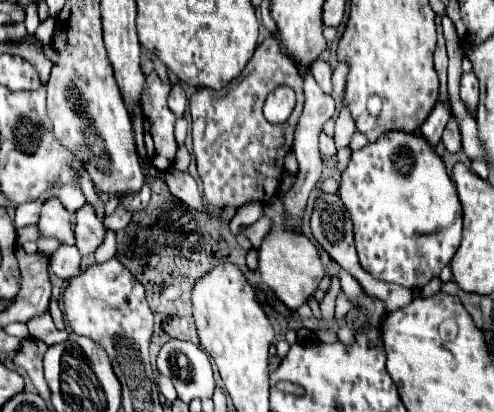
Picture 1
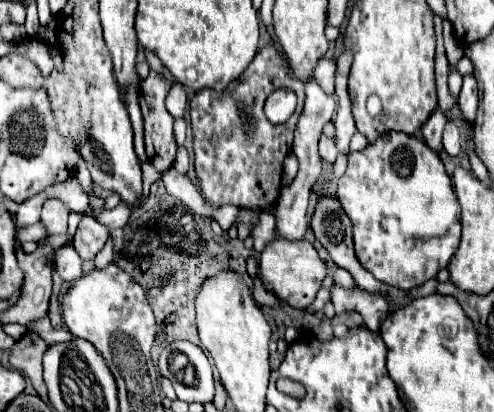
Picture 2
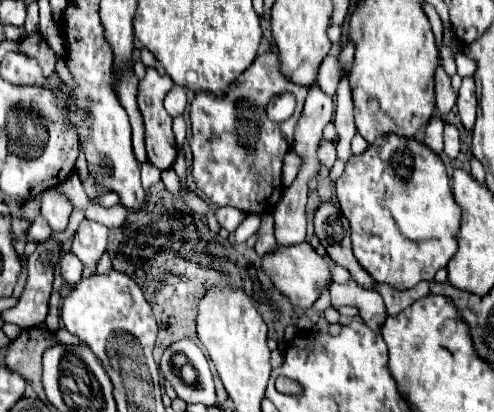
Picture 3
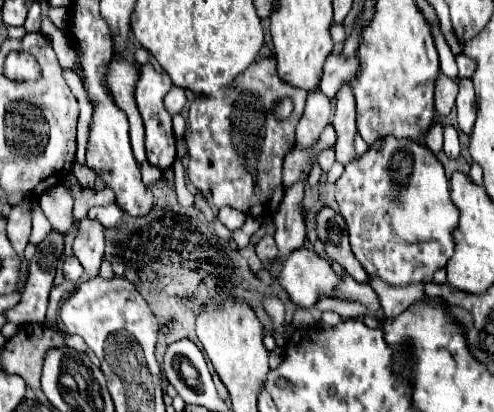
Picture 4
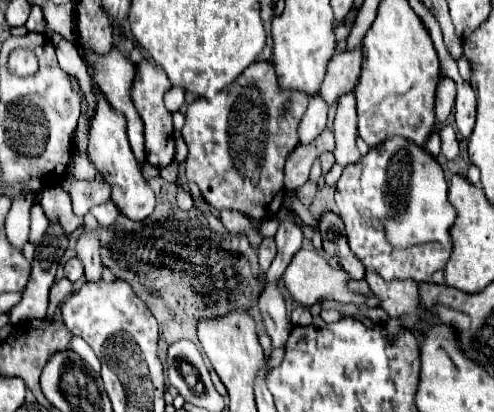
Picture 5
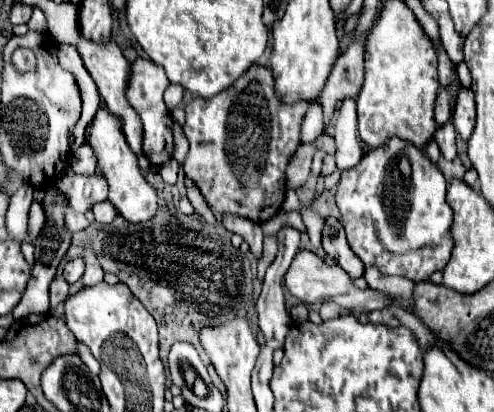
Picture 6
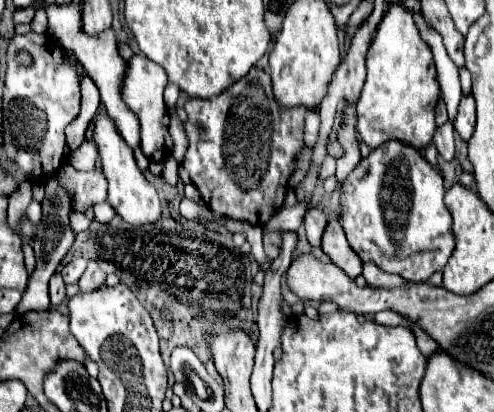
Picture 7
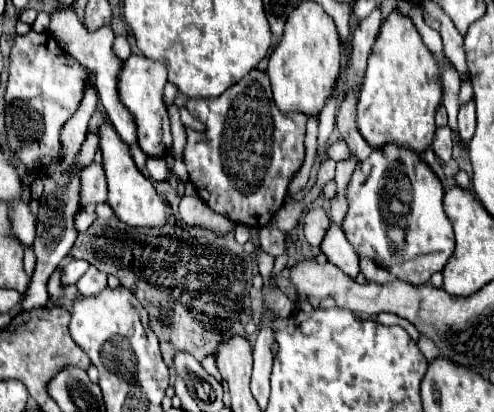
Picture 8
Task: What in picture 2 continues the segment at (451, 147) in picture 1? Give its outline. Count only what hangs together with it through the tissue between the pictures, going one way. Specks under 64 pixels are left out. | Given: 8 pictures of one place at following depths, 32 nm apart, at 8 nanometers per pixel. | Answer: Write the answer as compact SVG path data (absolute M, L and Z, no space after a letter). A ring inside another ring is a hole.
M448 122L446 128L444 128L444 150L450 154L450 156L458 156L458 152L462 150L462 144L460 144L460 130L454 122Z

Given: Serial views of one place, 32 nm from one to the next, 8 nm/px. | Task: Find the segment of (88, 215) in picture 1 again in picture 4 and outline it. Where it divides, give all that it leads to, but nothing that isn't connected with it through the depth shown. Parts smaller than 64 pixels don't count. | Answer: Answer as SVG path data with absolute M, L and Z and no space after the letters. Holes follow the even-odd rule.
M84 218L78 226L78 236L74 240L74 256L86 270L88 278L96 278L104 252L104 228L96 220Z

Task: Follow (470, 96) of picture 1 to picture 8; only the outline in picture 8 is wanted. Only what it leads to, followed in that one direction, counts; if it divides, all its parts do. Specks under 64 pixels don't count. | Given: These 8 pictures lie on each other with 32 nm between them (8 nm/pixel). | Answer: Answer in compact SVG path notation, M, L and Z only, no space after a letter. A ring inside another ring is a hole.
M470 100L466 106L460 108L458 112L458 132L460 138L468 144L474 136L474 128L476 128L476 108L474 108L474 100Z

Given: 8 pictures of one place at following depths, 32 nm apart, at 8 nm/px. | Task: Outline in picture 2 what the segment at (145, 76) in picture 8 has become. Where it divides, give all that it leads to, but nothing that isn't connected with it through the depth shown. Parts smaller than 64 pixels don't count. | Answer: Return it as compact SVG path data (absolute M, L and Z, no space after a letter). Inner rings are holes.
M150 70L148 78L140 82L140 98L138 98L142 116L144 116L146 154L148 154L148 160L160 172L172 168L176 158L176 142L172 132L174 118L168 114L164 106L164 98L170 86L172 86L170 78Z

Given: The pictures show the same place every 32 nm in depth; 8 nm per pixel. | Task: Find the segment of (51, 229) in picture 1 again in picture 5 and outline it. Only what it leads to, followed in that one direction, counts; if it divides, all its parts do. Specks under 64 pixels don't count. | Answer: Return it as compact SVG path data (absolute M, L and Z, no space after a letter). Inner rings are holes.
M52 186L52 188L44 190L40 206L44 208L46 216L54 218L54 222L60 222L68 234L84 226L84 218L80 218L72 212L70 196L60 186Z

